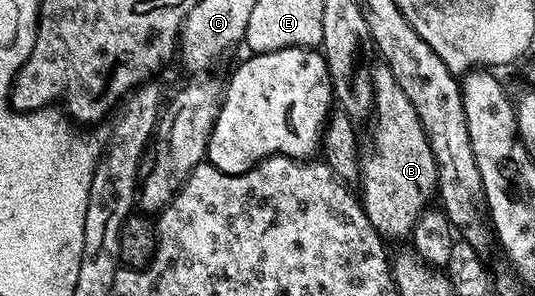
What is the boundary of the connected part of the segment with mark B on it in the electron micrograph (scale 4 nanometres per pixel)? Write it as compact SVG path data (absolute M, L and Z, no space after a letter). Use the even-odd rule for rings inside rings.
M377 63L376 69L371 69L372 89L374 90L374 102L372 103L372 149L363 153L360 161L360 178L358 181L359 191L362 193L364 212L370 218L374 230L385 241L400 240L411 237L418 218L433 203L437 195L436 179L436 155L430 150L428 139L424 133L424 127L420 121L418 110L406 98L406 90L398 86L394 74L388 69L387 64Z

